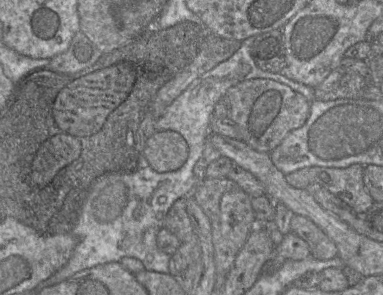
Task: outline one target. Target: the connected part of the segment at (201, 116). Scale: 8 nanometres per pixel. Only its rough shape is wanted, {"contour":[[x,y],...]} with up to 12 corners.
{"contour":[[241,43],[195,79],[157,119],[181,134],[189,171],[211,134],[216,104],[236,84],[267,78],[309,102],[314,88],[261,69]]}

